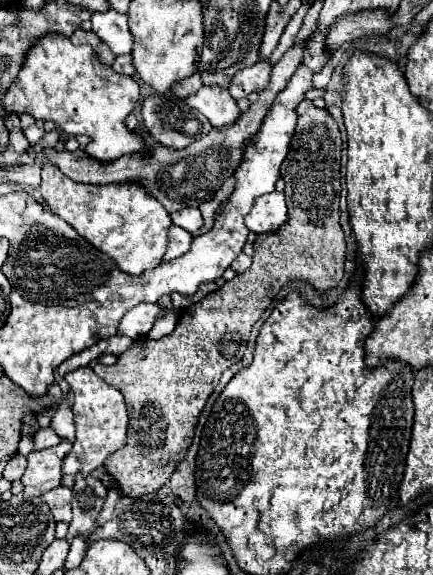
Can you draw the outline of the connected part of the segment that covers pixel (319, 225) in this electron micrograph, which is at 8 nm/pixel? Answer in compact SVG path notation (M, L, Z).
M304 99L298 105L298 127L290 145L290 153L282 163L282 179L286 181L286 201L288 201L288 223L280 227L276 233L258 235L254 241L254 259L252 267L248 267L244 273L236 275L232 281L226 283L216 293L206 295L198 303L190 305L184 315L180 317L176 329L158 341L150 339L138 339L128 351L124 351L118 361L112 367L96 365L96 373L102 375L102 379L116 387L128 407L130 415L130 431L128 441L124 449L112 453L104 467L106 471L116 479L120 491L132 499L144 497L148 493L154 493L156 489L164 487L168 479L172 477L172 471L180 465L180 459L184 459L188 447L192 445L194 429L198 423L198 417L212 395L214 387L220 381L220 375L234 363L238 363L244 355L246 341L250 337L250 329L254 327L256 319L262 317L266 307L272 303L272 299L278 295L278 291L288 285L294 279L302 279L310 283L316 291L328 293L338 285L338 281L344 277L344 233L340 227L340 153L342 153L342 139L338 125L334 123L332 115L326 109L316 109L312 101Z

